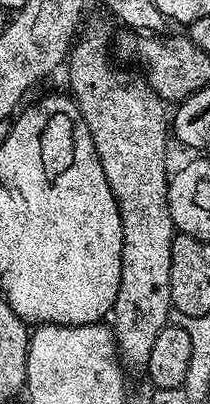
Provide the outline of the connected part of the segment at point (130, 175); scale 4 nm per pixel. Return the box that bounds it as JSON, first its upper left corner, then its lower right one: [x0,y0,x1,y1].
[66,30,177,367]

